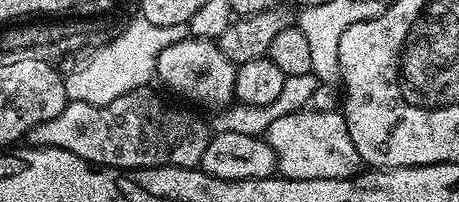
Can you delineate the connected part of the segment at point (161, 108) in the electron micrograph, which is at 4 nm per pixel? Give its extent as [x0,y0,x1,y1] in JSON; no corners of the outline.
[25,86,212,171]

